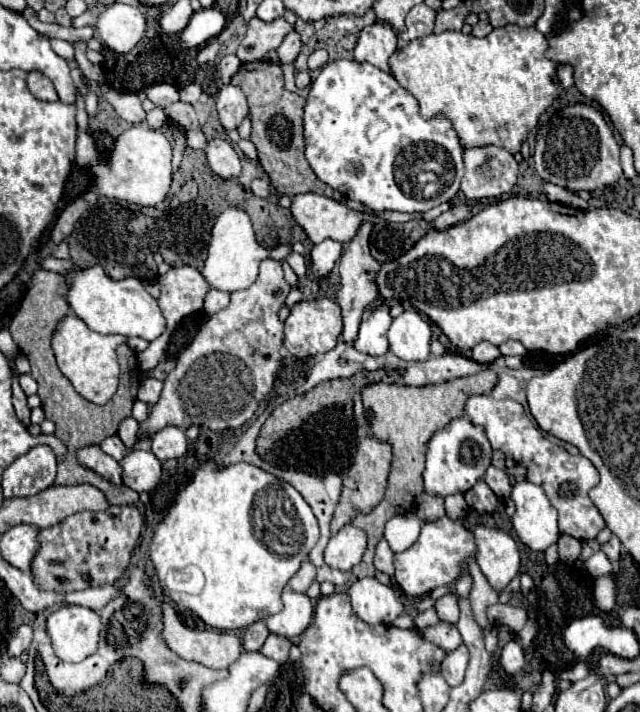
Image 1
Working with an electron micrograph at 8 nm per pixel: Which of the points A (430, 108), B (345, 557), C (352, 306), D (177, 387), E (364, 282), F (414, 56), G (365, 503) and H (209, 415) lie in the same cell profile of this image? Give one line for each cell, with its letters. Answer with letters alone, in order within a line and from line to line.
A F
B
C E
D H
G

